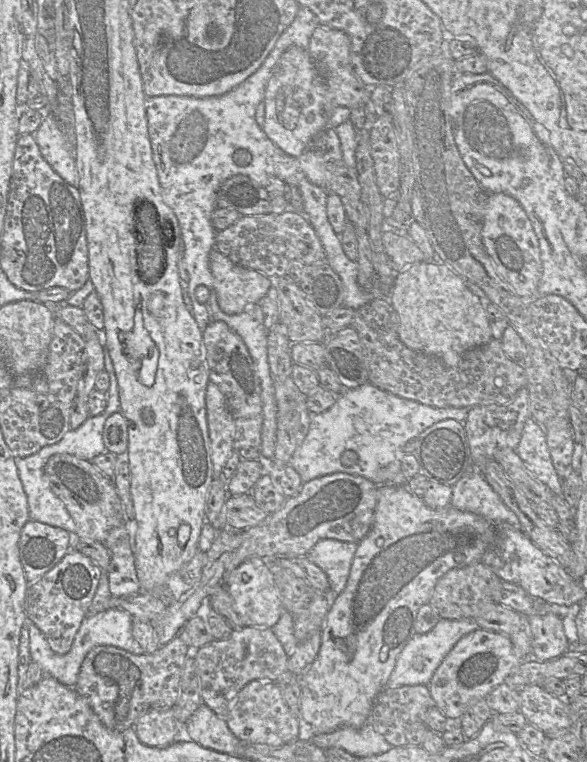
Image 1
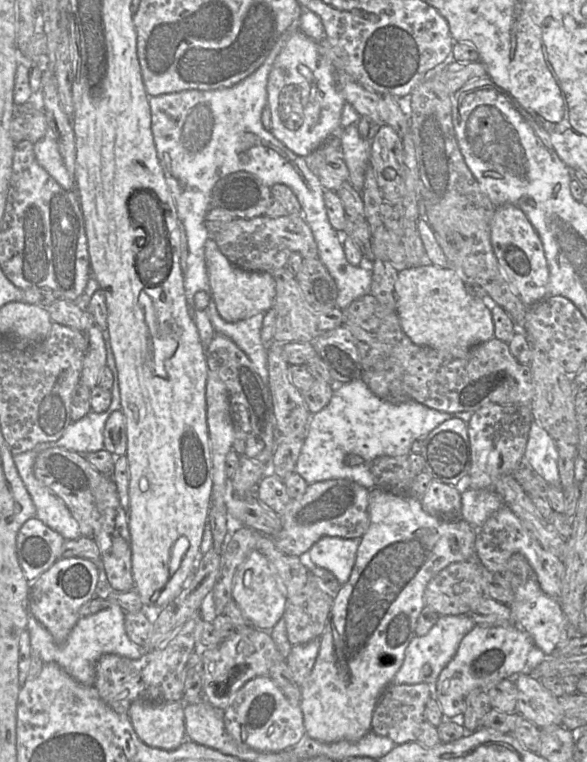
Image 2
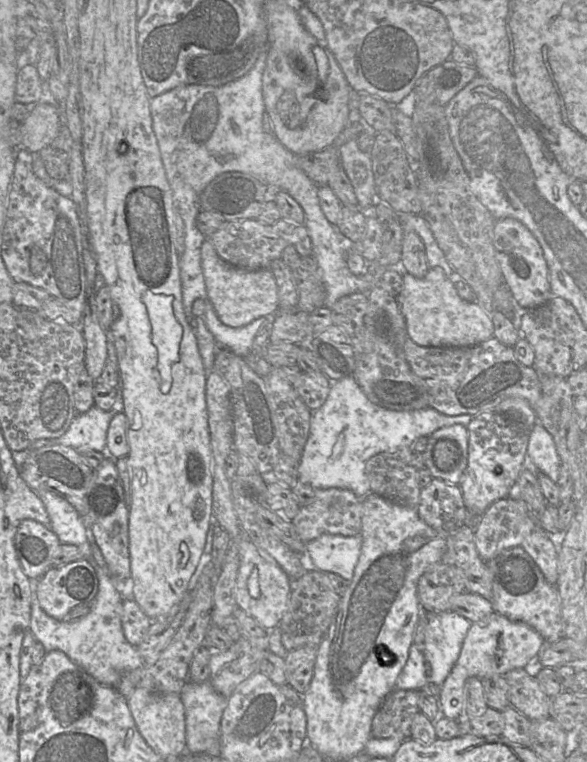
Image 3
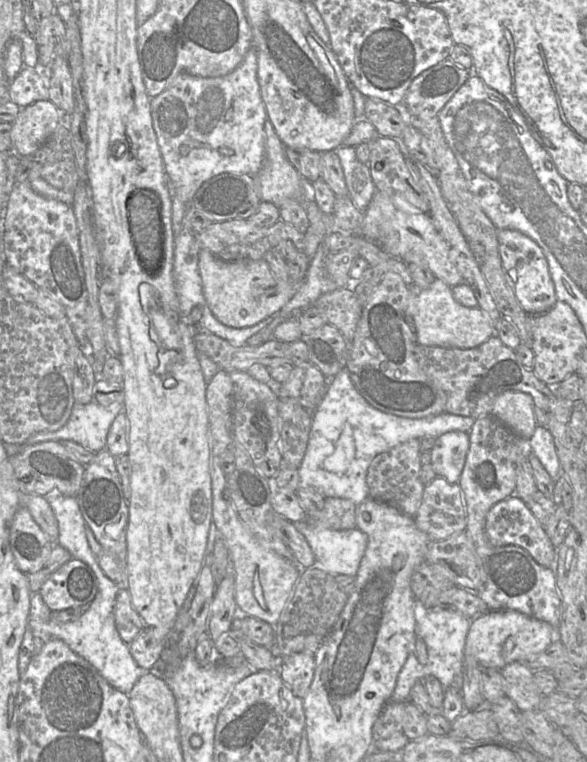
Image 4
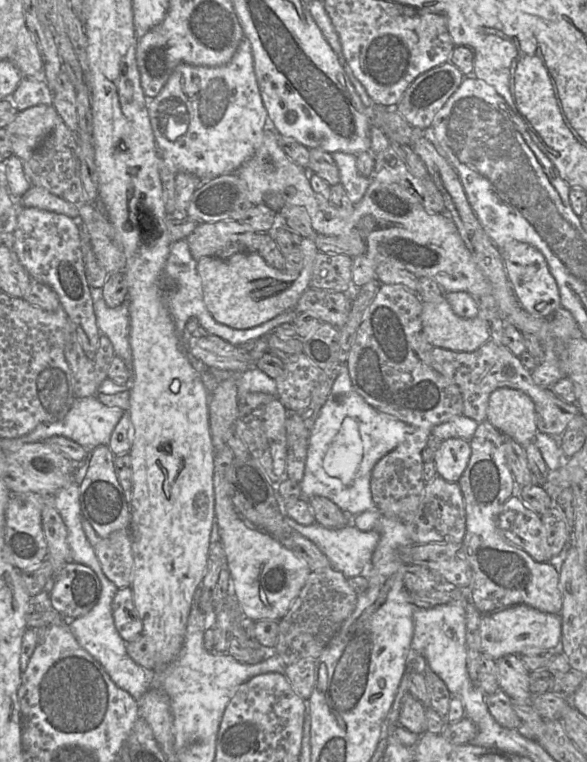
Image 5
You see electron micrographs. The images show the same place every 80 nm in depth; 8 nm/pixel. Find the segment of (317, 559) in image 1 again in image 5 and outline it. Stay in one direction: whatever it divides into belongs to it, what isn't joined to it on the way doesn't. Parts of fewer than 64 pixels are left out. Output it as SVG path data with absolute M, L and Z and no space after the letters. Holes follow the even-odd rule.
M284 515L284 521L295 532L313 542L329 559L331 566L342 572L346 578L361 575L366 565L371 562L373 552L379 542L380 535L376 530L360 531L353 524L342 529L328 529L318 523L304 526Z

